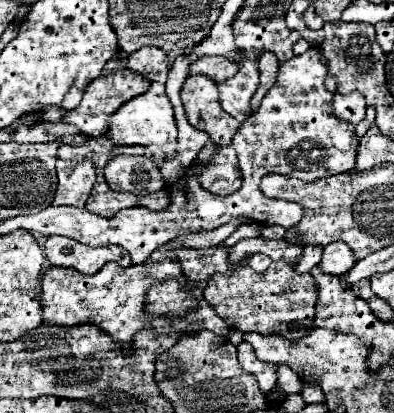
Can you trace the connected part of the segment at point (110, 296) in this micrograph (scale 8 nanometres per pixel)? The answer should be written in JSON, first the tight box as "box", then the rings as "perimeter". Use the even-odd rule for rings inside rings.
{"box":[41,219,247,353],"perimeter":[[[231,219],[227,225],[213,229],[213,231],[199,231],[193,235],[181,235],[173,239],[169,245],[163,245],[157,249],[149,261],[141,265],[121,267],[121,265],[105,265],[97,275],[83,275],[75,269],[63,269],[63,267],[51,267],[41,277],[41,305],[43,305],[43,323],[49,325],[83,325],[91,323],[97,325],[101,331],[111,335],[115,341],[123,345],[125,353],[131,353],[131,343],[137,331],[145,327],[145,293],[147,289],[165,279],[175,279],[183,285],[187,285],[181,265],[177,257],[173,257],[173,249],[189,247],[189,249],[203,249],[209,245],[221,245],[235,229],[247,219]]]}

